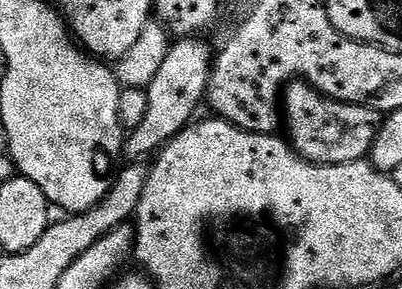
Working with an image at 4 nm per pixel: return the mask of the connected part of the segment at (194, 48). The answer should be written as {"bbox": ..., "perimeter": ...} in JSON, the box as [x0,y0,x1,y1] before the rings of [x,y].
{"bbox":[124,36,212,160],"perimeter":[[[182,36],[171,45],[164,64],[158,66],[156,76],[145,87],[148,96],[148,113],[140,123],[140,128],[129,131],[124,142],[124,154],[130,160],[142,160],[161,151],[167,142],[195,121],[198,105],[203,105],[210,88],[212,69],[212,46],[198,36]]]}

